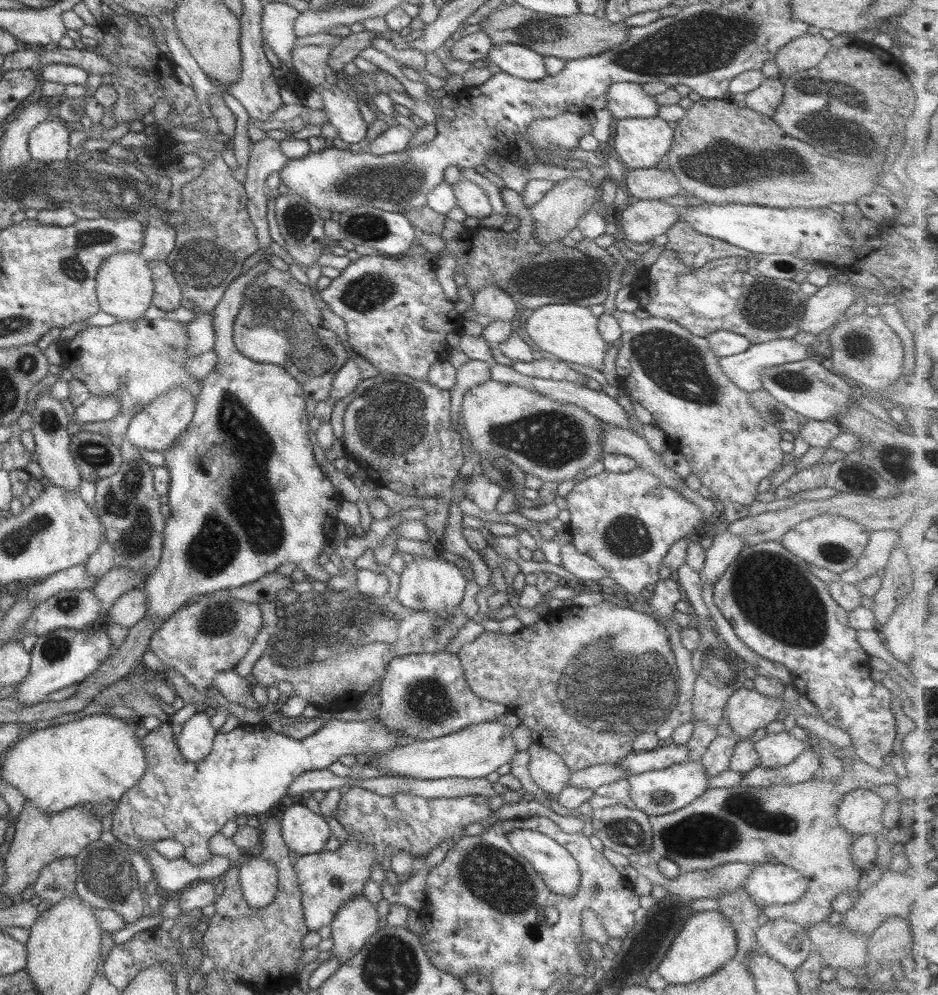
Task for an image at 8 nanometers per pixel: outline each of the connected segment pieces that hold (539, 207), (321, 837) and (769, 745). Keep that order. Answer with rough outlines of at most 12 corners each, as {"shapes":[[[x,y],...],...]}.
{"shapes":[[[554,182],[528,208],[539,245],[558,243],[597,199],[598,182]],[[301,799],[281,814],[285,847],[319,853],[332,835]],[[784,731],[767,733],[752,746],[758,765],[789,764],[808,744]]]}

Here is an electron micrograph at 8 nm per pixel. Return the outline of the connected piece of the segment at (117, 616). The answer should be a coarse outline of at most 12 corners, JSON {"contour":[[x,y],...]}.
{"contour":[[141,588],[121,593],[106,621],[131,628],[146,614]]}

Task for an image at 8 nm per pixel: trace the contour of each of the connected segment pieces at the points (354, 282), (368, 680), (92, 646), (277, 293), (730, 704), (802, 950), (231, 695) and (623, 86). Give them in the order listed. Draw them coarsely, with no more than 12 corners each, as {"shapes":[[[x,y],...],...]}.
{"shapes":[[[423,254],[361,256],[320,291],[378,374],[456,361]],[[317,587],[278,605],[249,676],[354,708],[466,616]],[[100,625],[38,636],[11,697],[79,684],[113,652]],[[267,266],[245,288],[232,341],[328,397],[349,360],[307,284]],[[753,689],[732,692],[722,716],[739,739],[785,706]],[[769,920],[758,950],[790,971],[812,944],[802,926]],[[218,672],[211,685],[227,703],[259,711],[245,678]],[[631,82],[606,90],[612,118],[651,118],[658,104]]]}

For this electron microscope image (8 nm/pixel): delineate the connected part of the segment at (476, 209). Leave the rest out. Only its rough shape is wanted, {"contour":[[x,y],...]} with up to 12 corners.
{"contour":[[465,178],[449,185],[467,216],[491,215],[483,189]]}

